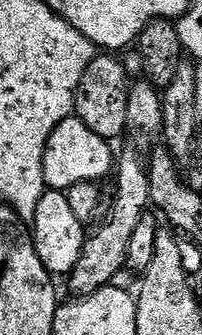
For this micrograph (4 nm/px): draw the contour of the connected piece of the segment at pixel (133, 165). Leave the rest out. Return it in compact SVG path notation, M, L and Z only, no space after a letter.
M131 144L117 156L117 171L114 173L115 201L111 204L111 217L107 224L103 224L95 233L93 231L86 237L80 258L73 266L69 275L71 288L76 297L92 296L97 290L108 287L111 280L119 271L127 268L127 255L129 254L129 241L131 235L137 231L137 222L145 215L145 209L151 204L151 187L147 177L147 161L145 152L137 145Z

